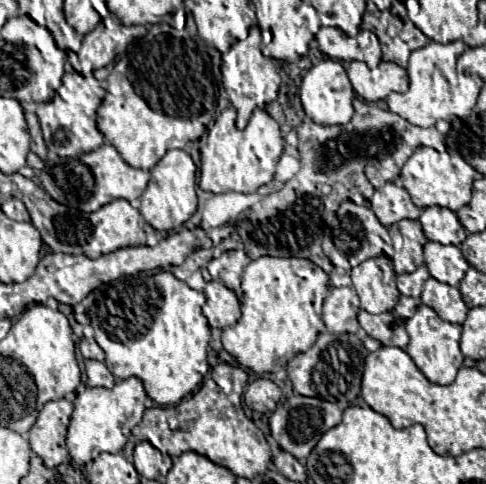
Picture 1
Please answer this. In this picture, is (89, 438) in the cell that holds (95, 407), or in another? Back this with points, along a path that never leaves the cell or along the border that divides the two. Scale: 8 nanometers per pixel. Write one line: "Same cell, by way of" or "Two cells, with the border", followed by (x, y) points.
Same cell, by way of (89, 423)

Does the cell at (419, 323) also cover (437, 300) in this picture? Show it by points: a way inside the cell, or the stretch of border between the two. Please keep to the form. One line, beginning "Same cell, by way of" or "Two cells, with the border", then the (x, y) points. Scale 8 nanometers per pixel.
Two cells, with the border (421, 303), (432, 308), (442, 320), (462, 325)

